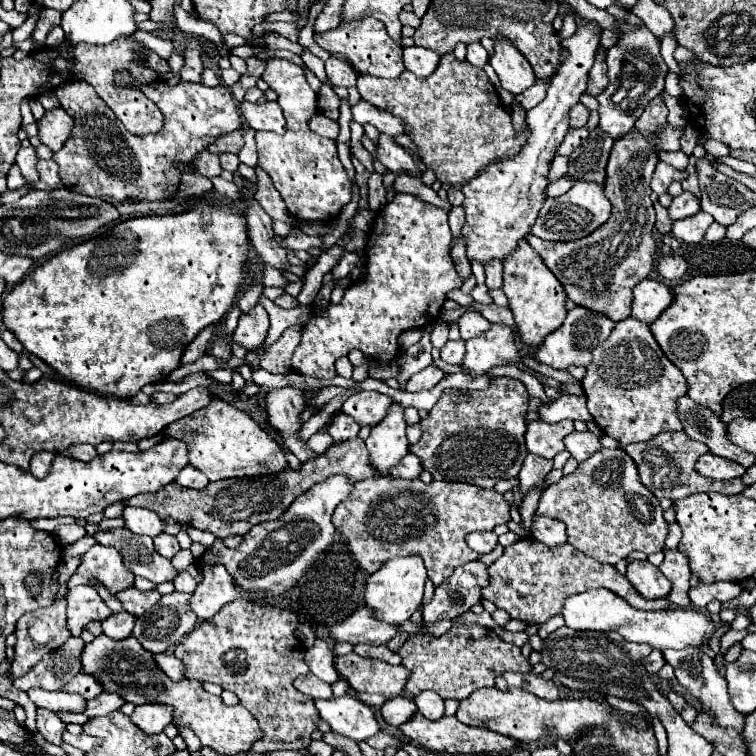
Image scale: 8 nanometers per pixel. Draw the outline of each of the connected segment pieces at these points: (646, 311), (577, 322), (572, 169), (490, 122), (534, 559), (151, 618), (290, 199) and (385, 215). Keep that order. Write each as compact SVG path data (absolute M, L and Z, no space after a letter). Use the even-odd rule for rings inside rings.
M644 279L632 289L632 293L630 315L642 323L656 321L656 317L660 317L660 313L672 303L670 287L656 279Z
M576 305L574 309L568 311L566 321L562 323L562 327L558 327L554 333L550 333L546 337L546 341L542 343L542 347L538 347L536 359L540 363L546 363L546 365L554 367L554 369L568 369L570 365L588 365L588 359L592 359L590 349L604 343L610 337L614 327L616 327L616 323L608 315L594 313L586 307ZM582 347L590 347L590 349L582 349Z
M600 127L590 129L590 137L568 157L568 177L574 181L590 181L604 187L606 163L614 139Z
M454 53L440 59L432 77L416 77L406 71L396 79L358 75L356 87L364 101L404 117L408 135L420 149L420 161L434 169L440 183L464 185L486 165L514 157L528 139L528 127L520 135L514 131L512 117L484 69L476 69L468 61L458 61Z
M532 537L518 539L514 545L506 547L504 555L488 567L488 587L482 589L482 599L492 601L512 619L542 625L562 611L566 597L598 587L610 589L634 609L666 609L670 605L666 599L648 601L640 597L636 589L632 589L630 581L614 569L614 565L594 561L592 557L576 551L568 543L548 547Z
M170 593L160 599L142 617L136 617L134 637L150 653L164 653L168 647L178 645L188 635L198 619L188 609L190 593Z
M268 59L262 79L278 93L286 117L286 133L276 135L268 131L256 133L258 165L270 175L274 187L280 191L288 211L298 221L330 221L338 217L342 207L352 199L352 181L348 179L336 151L336 141L320 137L310 131L308 121L318 113L316 93L310 89L304 71L292 61Z
M398 193L376 216L369 233L366 279L352 283L340 303L330 303L326 309L312 313L302 327L302 341L292 355L292 369L300 375L332 379L338 375L336 359L352 349L362 351L366 359L392 363L400 355L400 333L436 321L446 295L464 283L450 259L450 241L452 233L444 209Z

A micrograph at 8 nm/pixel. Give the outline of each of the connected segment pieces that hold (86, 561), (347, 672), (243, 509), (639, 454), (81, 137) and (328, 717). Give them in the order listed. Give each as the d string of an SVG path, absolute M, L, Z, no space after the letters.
M92 545L82 555L82 563L68 581L68 587L96 583L104 585L112 595L134 585L134 573L124 565L122 555L114 547Z
M356 653L336 657L334 669L342 679L350 683L354 691L380 693L388 699L400 695L408 681L408 669L404 669L402 665L394 667L378 659L358 657Z
M356 437L352 441L344 441L340 445L332 445L320 457L306 461L300 471L286 469L284 473L280 473L280 477L222 479L222 481L210 483L204 489L188 489L188 487L178 485L178 483L172 483L156 493L136 495L136 497L128 499L126 505L148 507L148 509L156 511L160 519L174 517L180 523L192 525L200 531L214 533L216 537L234 537L234 535L248 533L252 525L278 519L296 497L300 497L310 487L326 481L332 475L346 475L350 483L356 483L356 481L362 481L368 477L378 477L378 471L370 465L366 445L360 437Z
M664 431L644 443L626 445L626 453L636 463L638 473L640 473L640 481L644 483L644 487L648 491L652 491L658 499L666 497L666 499L676 501L676 499L684 499L684 497L690 497L690 495L702 493L702 491L716 491L722 495L738 495L746 489L742 479L736 479L736 483L720 483L720 481L712 481L712 479L702 477L694 469L694 463L698 461L700 455L708 453L708 447L704 443L692 441L690 437L684 437L682 431L676 431L676 433Z
M156 79L152 83L140 83L138 89L154 101L164 115L164 125L158 133L130 133L88 83L76 81L56 89L62 109L74 119L72 135L52 157L60 167L60 179L66 189L90 197L108 195L118 201L130 197L168 201L176 193L182 177L182 169L176 167L176 163L192 163L216 137L242 127L238 105L230 89L222 83L218 87L206 87L180 81L170 87L166 81Z
M350 693L344 697L316 699L314 705L320 717L330 723L334 733L350 737L354 741L364 741L380 731L380 725L370 707Z

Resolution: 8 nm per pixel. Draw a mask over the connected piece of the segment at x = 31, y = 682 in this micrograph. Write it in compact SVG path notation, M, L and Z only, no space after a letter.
M70 637L64 645L54 649L52 653L44 655L42 661L26 673L26 677L18 677L14 681L14 687L28 691L34 687L46 689L46 691L58 691L64 687L72 677L82 673L82 649L84 641L80 637Z

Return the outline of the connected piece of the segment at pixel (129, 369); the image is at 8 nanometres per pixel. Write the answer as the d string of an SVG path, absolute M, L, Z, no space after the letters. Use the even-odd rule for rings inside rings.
M208 199L196 201L196 205L180 215L154 215L154 217L138 217L126 219L114 225L110 231L88 239L72 249L64 249L50 259L44 259L34 271L30 271L12 291L6 293L2 301L2 321L6 329L10 329L16 339L24 345L24 351L42 359L48 367L52 367L64 381L70 381L78 389L86 389L98 393L102 397L118 397L118 399L132 399L144 385L156 383L166 379L178 365L182 351L186 345L208 325L220 323L220 319L232 309L234 299L246 279L246 259L250 255L248 235L246 235L246 217L244 217L244 203L224 203L222 207L210 205Z

